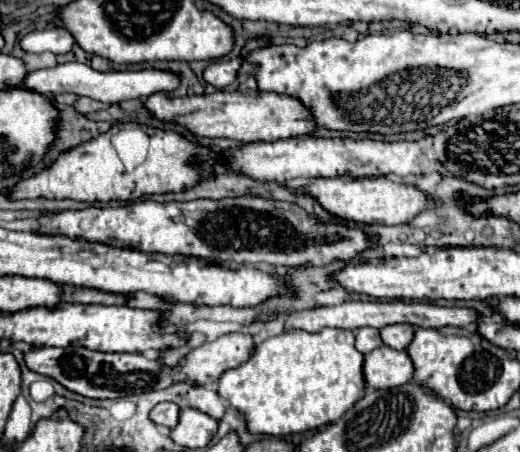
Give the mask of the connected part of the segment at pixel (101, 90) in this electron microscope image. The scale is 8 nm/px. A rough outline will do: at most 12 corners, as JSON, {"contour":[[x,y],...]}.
{"contour":[[80,62],[34,70],[40,94],[72,92],[118,104],[174,92],[170,70],[98,72]]}

